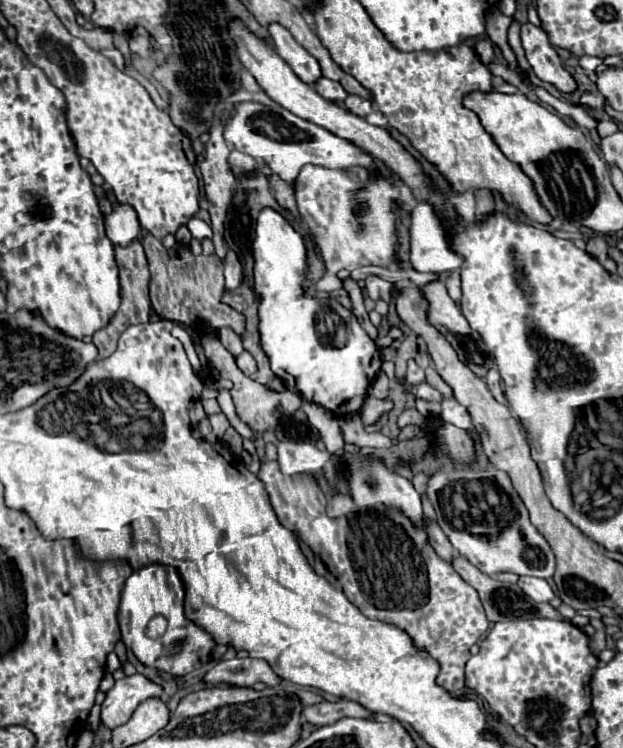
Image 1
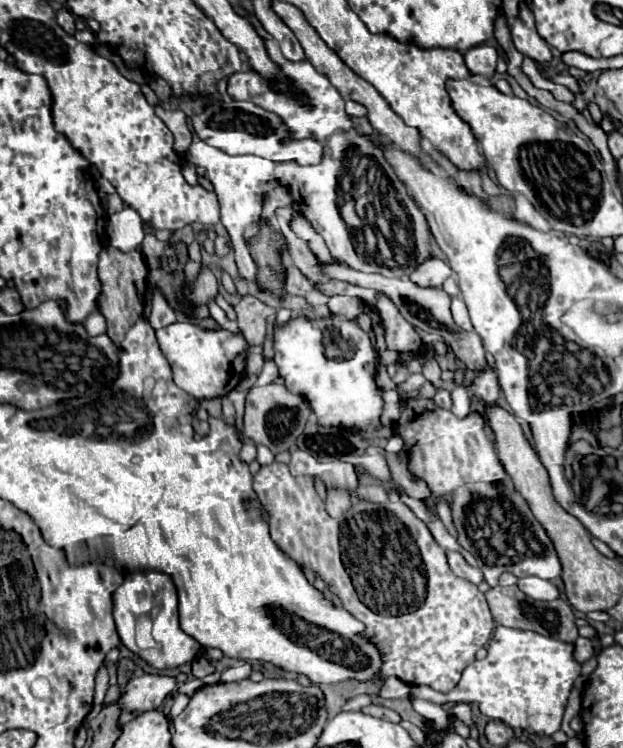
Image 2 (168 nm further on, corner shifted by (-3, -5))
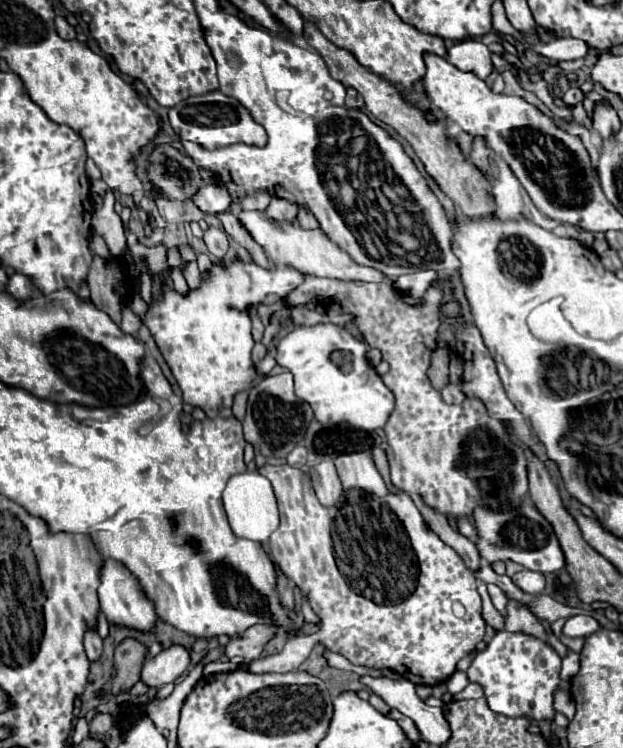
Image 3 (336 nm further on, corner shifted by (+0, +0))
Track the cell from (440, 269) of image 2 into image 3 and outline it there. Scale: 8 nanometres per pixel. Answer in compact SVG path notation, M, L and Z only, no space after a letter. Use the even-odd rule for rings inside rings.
M425 270L425 272L413 272L413 274L405 274L399 276L395 280L395 286L401 290L407 290L411 296L423 296L425 290L437 280L437 272L435 270Z

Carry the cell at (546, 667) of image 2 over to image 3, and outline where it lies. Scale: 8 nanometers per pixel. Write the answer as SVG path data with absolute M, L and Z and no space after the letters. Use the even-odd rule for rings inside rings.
M479 582L479 594L483 598L483 618L495 628L493 640L485 650L477 652L469 670L469 682L483 688L487 704L493 712L505 716L525 716L531 720L551 720L555 716L553 696L557 690L569 690L569 684L561 680L561 656L539 638L521 632L507 632L501 612L493 606L487 586Z

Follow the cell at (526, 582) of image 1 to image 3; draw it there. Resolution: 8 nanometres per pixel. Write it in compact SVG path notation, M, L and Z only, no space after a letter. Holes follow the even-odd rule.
M521 570L513 576L513 584L527 594L543 594L545 592L545 576L541 572Z

